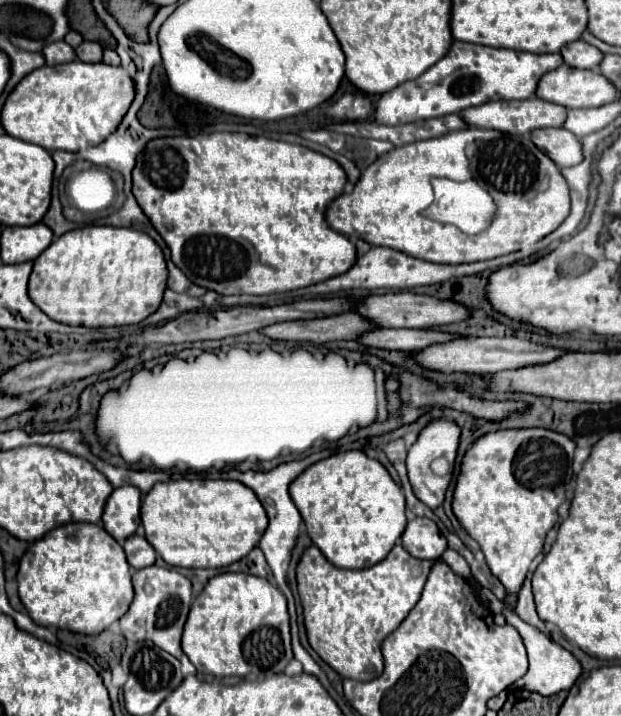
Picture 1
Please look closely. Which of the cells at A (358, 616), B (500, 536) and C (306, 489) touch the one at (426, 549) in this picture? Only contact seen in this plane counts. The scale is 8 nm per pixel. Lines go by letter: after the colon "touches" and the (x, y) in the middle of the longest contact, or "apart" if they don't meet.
A: touches (413, 555)
B: apart
C: touches (404, 530)

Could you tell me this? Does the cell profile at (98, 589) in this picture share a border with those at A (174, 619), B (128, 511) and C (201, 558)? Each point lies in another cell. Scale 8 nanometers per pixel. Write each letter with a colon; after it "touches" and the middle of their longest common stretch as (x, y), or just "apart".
A: touches (124, 614)
B: touches (111, 535)
C: apart

